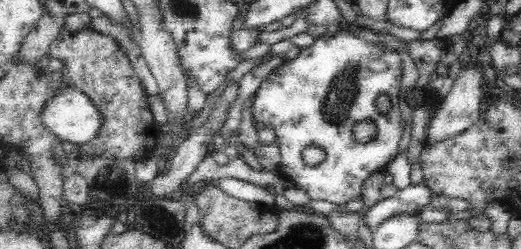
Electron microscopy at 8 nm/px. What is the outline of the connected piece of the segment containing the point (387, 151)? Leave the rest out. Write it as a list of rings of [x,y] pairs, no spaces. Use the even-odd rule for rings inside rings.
[[[347,23],[333,36],[317,37],[315,42],[302,49],[296,59],[286,60],[277,69],[271,71],[261,82],[251,101],[251,116],[255,127],[267,126],[275,132],[275,144],[281,154],[278,172],[289,181],[293,187],[302,189],[310,199],[329,201],[336,205],[343,205],[349,199],[361,195],[365,179],[372,173],[382,171],[382,168],[391,161],[404,130],[404,123],[399,112],[399,85],[401,85],[401,59],[399,53],[393,48],[367,43],[357,35],[359,27],[354,23]],[[379,60],[389,66],[381,73],[371,73],[367,65],[371,61]],[[385,94],[391,100],[391,107],[387,113],[377,111],[376,101],[380,95]],[[372,119],[377,126],[377,139],[366,144],[359,144],[353,140],[351,127],[357,121]],[[309,145],[318,145],[325,150],[326,156],[323,163],[315,167],[305,166],[301,151]]]

